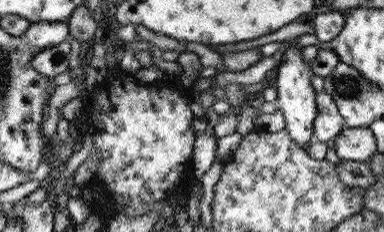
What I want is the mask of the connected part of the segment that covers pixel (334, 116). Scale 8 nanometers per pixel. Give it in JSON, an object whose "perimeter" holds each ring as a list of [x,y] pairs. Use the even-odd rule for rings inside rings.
{"perimeter":[[[324,91],[317,94],[318,116],[314,120],[313,136],[318,142],[328,142],[337,137],[345,127],[334,99]]]}

